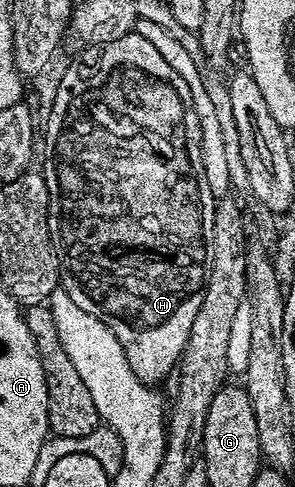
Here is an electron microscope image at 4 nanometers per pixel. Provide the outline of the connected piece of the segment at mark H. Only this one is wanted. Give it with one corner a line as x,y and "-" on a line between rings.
134,33
104,42
102,47
103,51
83,49
83,52
64,69
63,76
59,79
59,88
55,91
55,100
49,103
47,126
41,135
41,151
43,147
41,172
49,189
49,233
52,245
59,254
61,285
67,290
69,297
73,297
74,303
81,305
85,313
93,313
93,317
105,321
105,325
113,329
113,337
117,337
117,341
121,341
121,349
125,349
129,369
137,373
142,383
159,385
155,383
161,382
170,371
172,374
176,370
179,360
183,357
185,345
189,341
189,333
193,329
197,309
201,309
202,294
207,282
209,244
213,237
217,196
209,189
209,181
205,181
199,144
201,129
197,121
193,97
189,94
189,85
185,85
181,73
177,73
173,65
168,65
165,57
161,57
161,53
148,49
145,37

